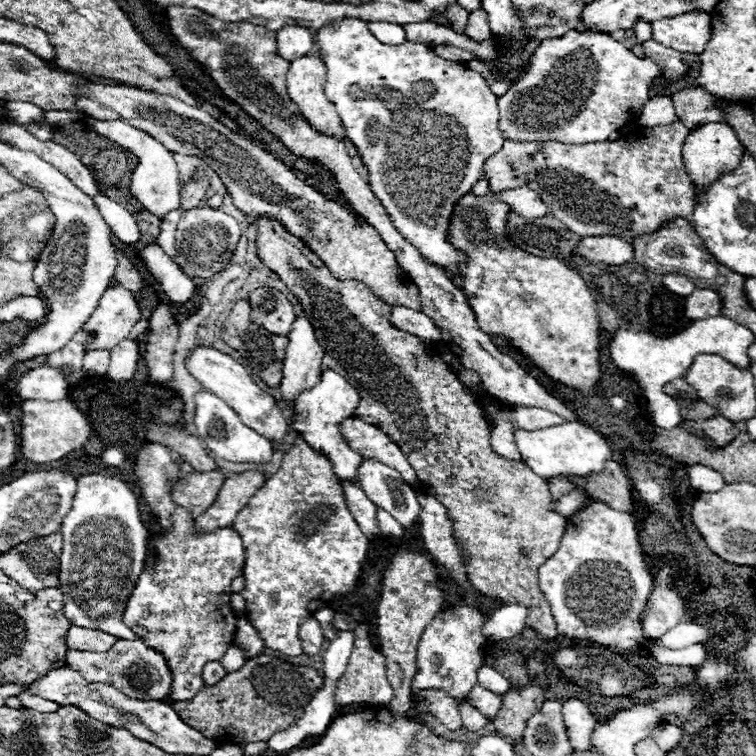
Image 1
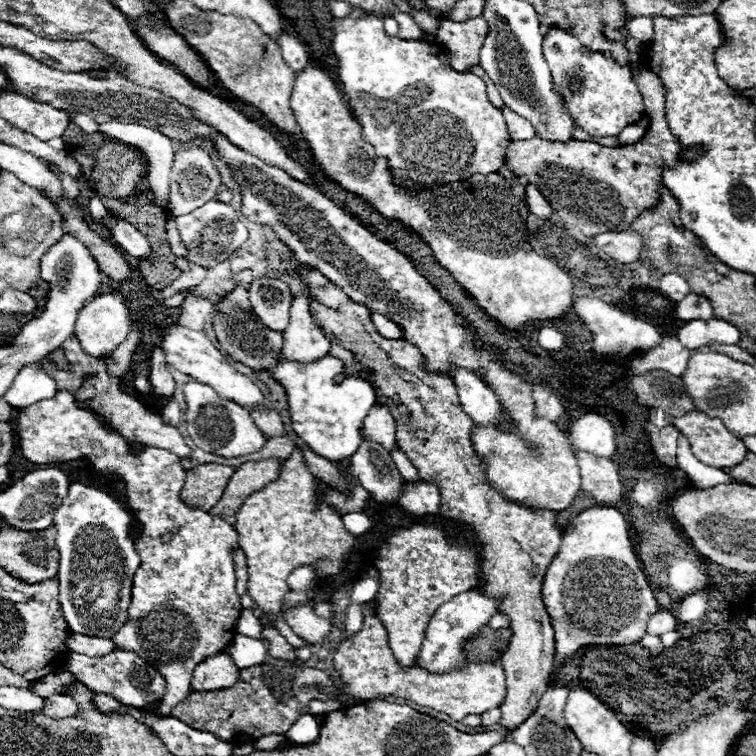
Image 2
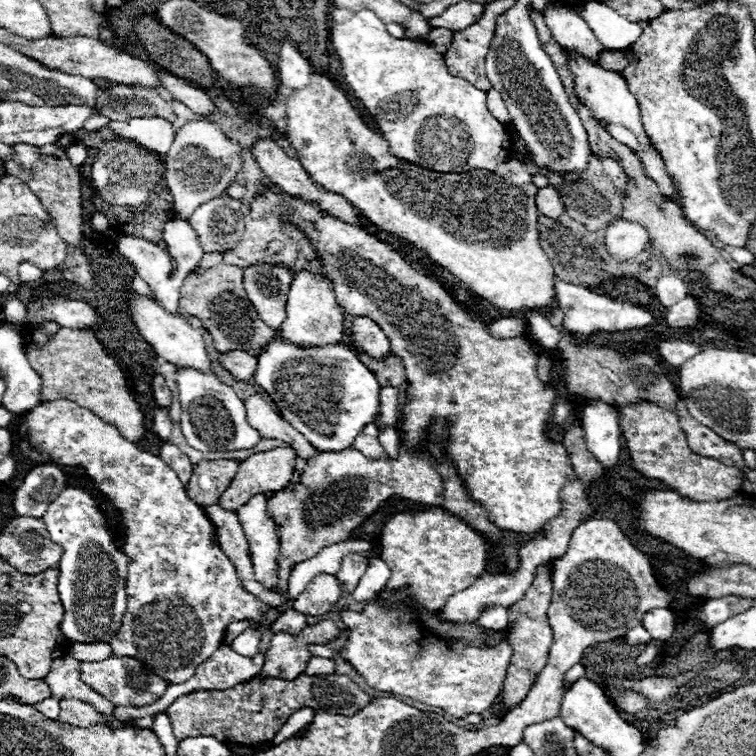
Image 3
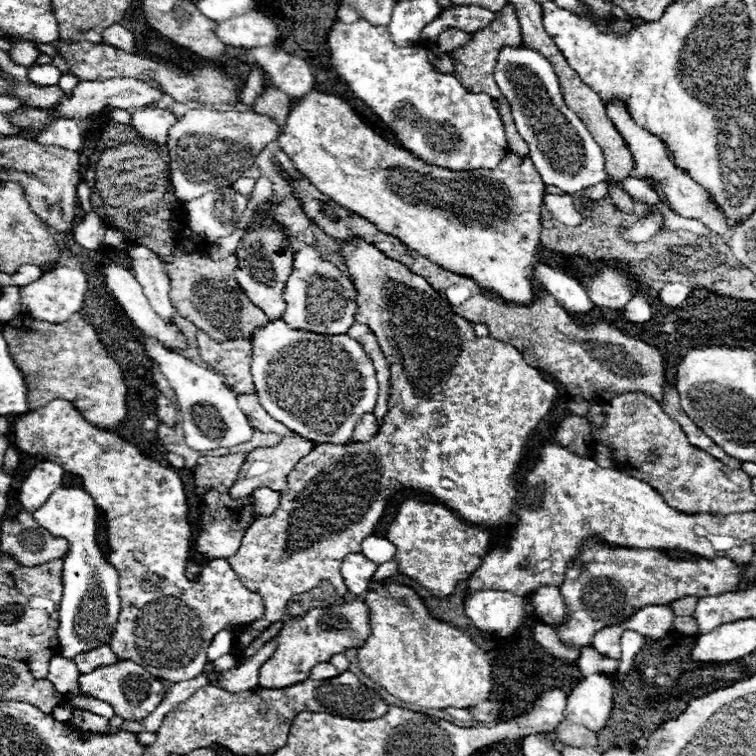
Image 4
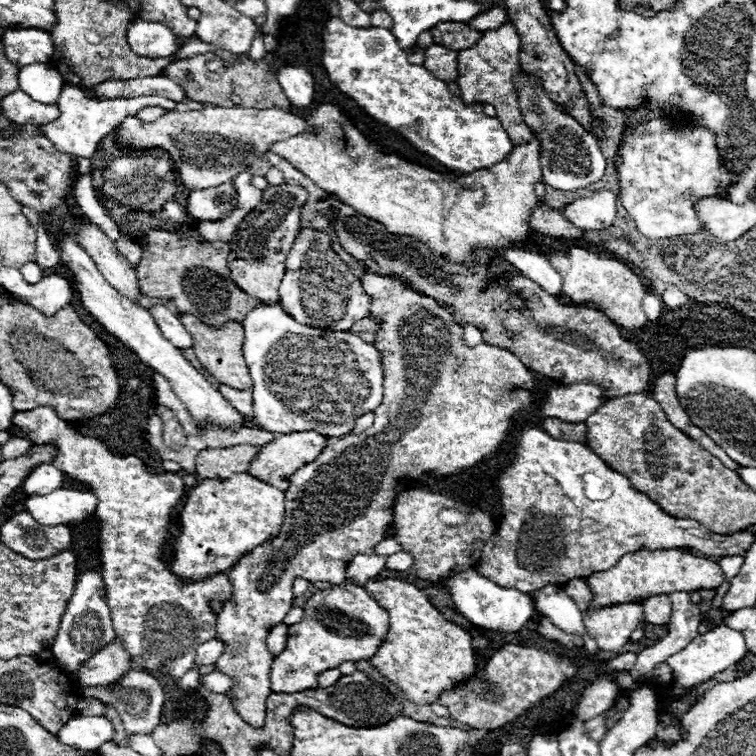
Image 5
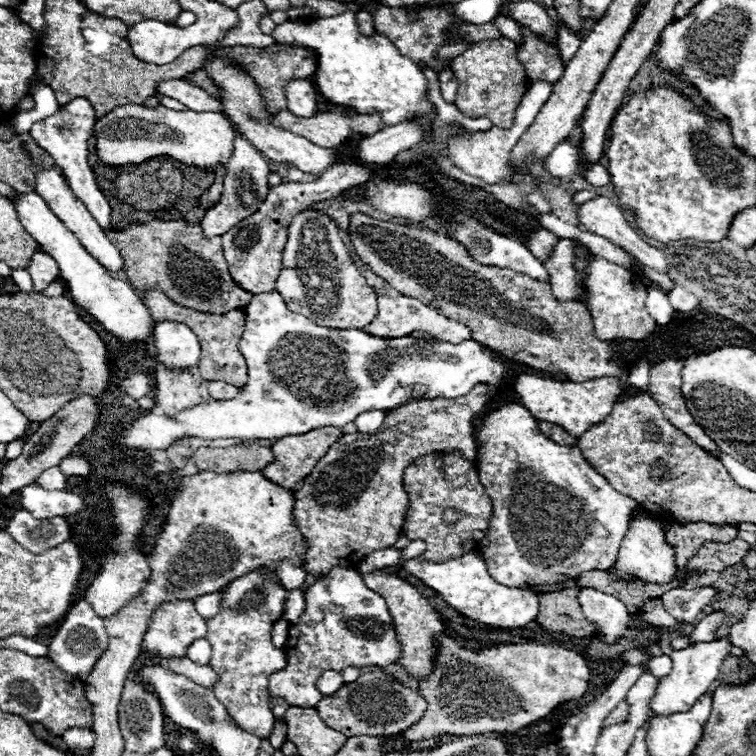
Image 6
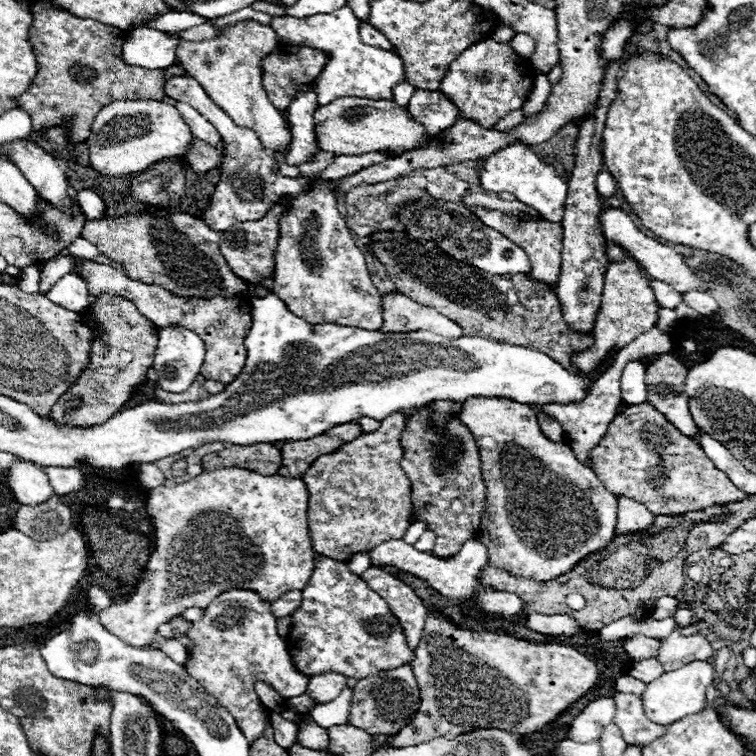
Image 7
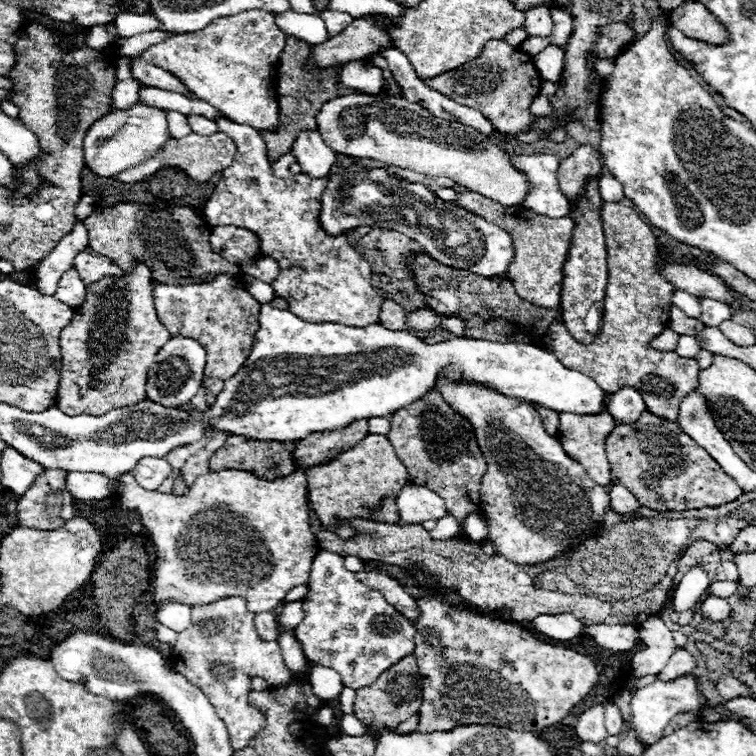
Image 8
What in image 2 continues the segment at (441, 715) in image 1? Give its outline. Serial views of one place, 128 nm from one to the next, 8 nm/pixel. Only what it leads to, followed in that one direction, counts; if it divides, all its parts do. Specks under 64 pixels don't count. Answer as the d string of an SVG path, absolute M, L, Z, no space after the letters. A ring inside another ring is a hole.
M376 616L364 618L362 630L346 640L342 646L338 646L334 654L334 670L340 674L342 680L342 686L336 690L336 698L330 698L328 702L310 702L310 712L328 714L332 710L338 710L342 708L342 698L352 704L360 704L394 696L402 700L412 700L420 706L428 706L436 712L450 716L456 722L462 722L468 714L482 714L490 708L498 708L506 696L504 670L500 662L470 662L464 670L450 674L428 674L418 666L402 670L390 652L386 630Z

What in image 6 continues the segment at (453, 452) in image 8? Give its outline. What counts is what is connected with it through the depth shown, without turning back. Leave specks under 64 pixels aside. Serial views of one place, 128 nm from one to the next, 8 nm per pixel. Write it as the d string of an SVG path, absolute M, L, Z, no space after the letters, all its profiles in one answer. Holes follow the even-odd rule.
M458 452L450 456L424 456L406 468L404 488L410 504L402 524L402 534L410 540L426 540L426 552L420 554L420 560L452 560L454 556L478 548L482 536L486 536L492 502L480 484L472 462L464 460Z

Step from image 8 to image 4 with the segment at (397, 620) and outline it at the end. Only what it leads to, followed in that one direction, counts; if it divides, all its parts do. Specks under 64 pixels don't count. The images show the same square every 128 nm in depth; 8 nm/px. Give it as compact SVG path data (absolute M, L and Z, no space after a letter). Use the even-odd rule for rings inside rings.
M362 600L344 602L332 608L310 608L306 616L296 622L286 622L276 636L274 654L260 666L258 684L262 688L286 688L308 678L310 668L318 662L328 662L332 654L346 648L360 648L370 634L368 608Z

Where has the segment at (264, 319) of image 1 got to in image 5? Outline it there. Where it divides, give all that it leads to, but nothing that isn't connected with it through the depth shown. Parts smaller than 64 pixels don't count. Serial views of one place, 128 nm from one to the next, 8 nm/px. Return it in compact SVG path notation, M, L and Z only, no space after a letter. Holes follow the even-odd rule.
M280 184L264 190L262 202L242 220L234 238L230 240L230 276L248 296L264 304L278 304L278 286L286 272L286 256L296 240L300 228L300 208L306 202L306 190L300 186Z

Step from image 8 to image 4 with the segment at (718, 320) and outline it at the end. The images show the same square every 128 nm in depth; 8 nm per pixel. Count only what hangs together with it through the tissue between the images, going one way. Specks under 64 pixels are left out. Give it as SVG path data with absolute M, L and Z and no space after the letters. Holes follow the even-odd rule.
M668 282L664 284L664 288L658 292L658 298L670 306L670 308L676 308L680 306L686 298L688 298L688 288L684 284L678 284L678 282Z

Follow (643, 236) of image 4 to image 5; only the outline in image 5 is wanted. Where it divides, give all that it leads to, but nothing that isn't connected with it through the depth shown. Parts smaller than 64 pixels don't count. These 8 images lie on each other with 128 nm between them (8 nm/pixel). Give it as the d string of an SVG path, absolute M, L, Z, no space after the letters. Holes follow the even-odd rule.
M652 118L636 128L636 132L618 148L622 156L622 164L618 168L618 184L620 184L620 198L622 206L634 218L636 228L650 240L682 236L682 234L696 234L700 230L700 222L694 212L694 202L700 196L720 194L726 198L722 184L726 184L734 172L726 170L718 162L718 150L714 144L714 136L706 128L690 128L682 132L672 132L670 124L662 118Z

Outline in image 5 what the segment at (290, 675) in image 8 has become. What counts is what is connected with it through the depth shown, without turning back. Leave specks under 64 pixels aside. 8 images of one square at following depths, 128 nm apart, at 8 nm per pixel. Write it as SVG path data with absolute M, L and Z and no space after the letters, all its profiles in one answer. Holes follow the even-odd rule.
M366 268L366 274L362 276L362 284L366 288L366 294L372 298L372 304L370 304L370 316L374 316L376 320L382 322L380 330L378 330L378 336L376 336L376 342L374 346L378 346L378 352L382 352L382 368L384 368L384 400L382 404L374 410L376 412L376 420L374 420L374 426L370 430L366 430L364 434L356 436L356 434L346 434L346 436L340 436L340 438L328 438L326 442L326 448L318 454L316 460L312 460L310 464L304 464L302 468L298 468L298 472L294 472L294 476L290 476L290 488L284 492L286 494L286 512L284 512L284 520L282 520L282 528L280 532L266 540L266 544L260 544L258 548L250 550L248 554L244 554L238 564L228 572L230 574L230 582L234 586L234 594L232 594L232 600L224 606L224 610L218 614L218 626L216 626L216 632L218 632L218 640L222 640L226 644L226 650L224 654L218 658L216 666L220 672L228 674L234 678L236 686L226 694L226 696L234 696L236 702L236 710L240 712L240 716L250 722L252 726L262 726L264 724L264 712L266 712L266 698L272 694L270 690L270 664L274 660L272 654L268 654L266 650L266 634L282 622L282 618L290 612L292 608L292 582L294 578L304 578L308 582L330 582L330 584L344 584L346 582L346 566L348 562L352 560L352 556L356 554L362 554L362 552L374 552L374 546L376 542L384 540L386 538L386 528L392 524L394 520L394 502L396 502L396 496L398 492L402 490L404 482L410 482L410 480L416 480L418 476L422 474L432 474L432 476L464 476L466 472L474 472L476 468L480 468L480 464L492 460L500 446L506 442L506 438L510 436L516 420L520 414L530 414L530 412L536 412L538 404L536 404L536 390L538 390L538 380L532 376L532 372L512 354L512 352L506 352L504 348L498 348L498 346L490 346L486 342L474 346L474 348L468 348L462 344L462 326L454 320L454 316L448 312L448 308L442 308L434 298L430 296L422 296L420 292L414 292L410 286L406 286L406 282L400 278L400 276L380 276L376 272L372 272L370 268Z

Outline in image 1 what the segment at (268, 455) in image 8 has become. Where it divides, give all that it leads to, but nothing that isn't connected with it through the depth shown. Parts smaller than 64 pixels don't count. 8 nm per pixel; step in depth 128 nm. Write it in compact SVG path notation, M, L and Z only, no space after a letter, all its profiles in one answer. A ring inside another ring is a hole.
M194 472L174 492L174 504L196 518L216 500L226 478L224 472Z

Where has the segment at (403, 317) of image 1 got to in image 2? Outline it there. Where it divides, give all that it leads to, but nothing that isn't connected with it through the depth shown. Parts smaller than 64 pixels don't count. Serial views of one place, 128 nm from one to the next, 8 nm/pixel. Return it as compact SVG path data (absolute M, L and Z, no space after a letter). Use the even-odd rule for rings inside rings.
M374 314L374 316L372 316L372 322L374 322L374 326L378 328L378 332L380 332L382 336L388 336L388 338L398 338L398 336L404 336L402 328L400 328L394 320L390 320L388 316Z

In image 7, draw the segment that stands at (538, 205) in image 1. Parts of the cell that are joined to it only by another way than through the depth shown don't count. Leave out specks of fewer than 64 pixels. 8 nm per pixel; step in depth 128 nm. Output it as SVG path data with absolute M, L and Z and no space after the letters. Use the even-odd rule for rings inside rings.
M602 208L600 216L598 216L598 222L600 222L600 228L602 228L602 234L606 236L606 242L614 242L614 244L620 244L622 248L626 248L642 268L648 270L650 276L654 276L656 280L662 280L666 284L670 284L674 290L678 290L680 294L682 292L688 292L688 290L706 290L702 280L684 264L682 256L676 254L670 246L666 244L660 244L656 242L654 238L648 238L646 234L642 234L634 222L620 210L620 208Z

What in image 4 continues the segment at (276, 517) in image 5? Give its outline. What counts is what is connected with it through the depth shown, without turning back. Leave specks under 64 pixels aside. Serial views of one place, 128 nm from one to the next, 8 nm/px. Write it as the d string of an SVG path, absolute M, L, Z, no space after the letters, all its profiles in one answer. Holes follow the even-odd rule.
M258 488L254 496L242 498L242 500L232 500L226 492L206 492L204 494L204 506L200 508L200 532L196 538L196 552L198 556L204 558L228 558L232 556L242 542L242 536L246 528L252 524L252 514L256 516L268 516L278 508L280 502L280 492L270 490L270 488Z

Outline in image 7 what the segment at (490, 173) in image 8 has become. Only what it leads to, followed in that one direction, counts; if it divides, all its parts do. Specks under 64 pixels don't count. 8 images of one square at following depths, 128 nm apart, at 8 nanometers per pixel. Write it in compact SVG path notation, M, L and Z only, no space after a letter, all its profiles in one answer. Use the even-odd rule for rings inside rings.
M338 98L316 110L316 140L326 152L338 154L360 154L372 150L392 148L396 156L402 152L424 146L434 136L424 136L424 128L412 120L406 108L392 100L368 100L368 98Z

